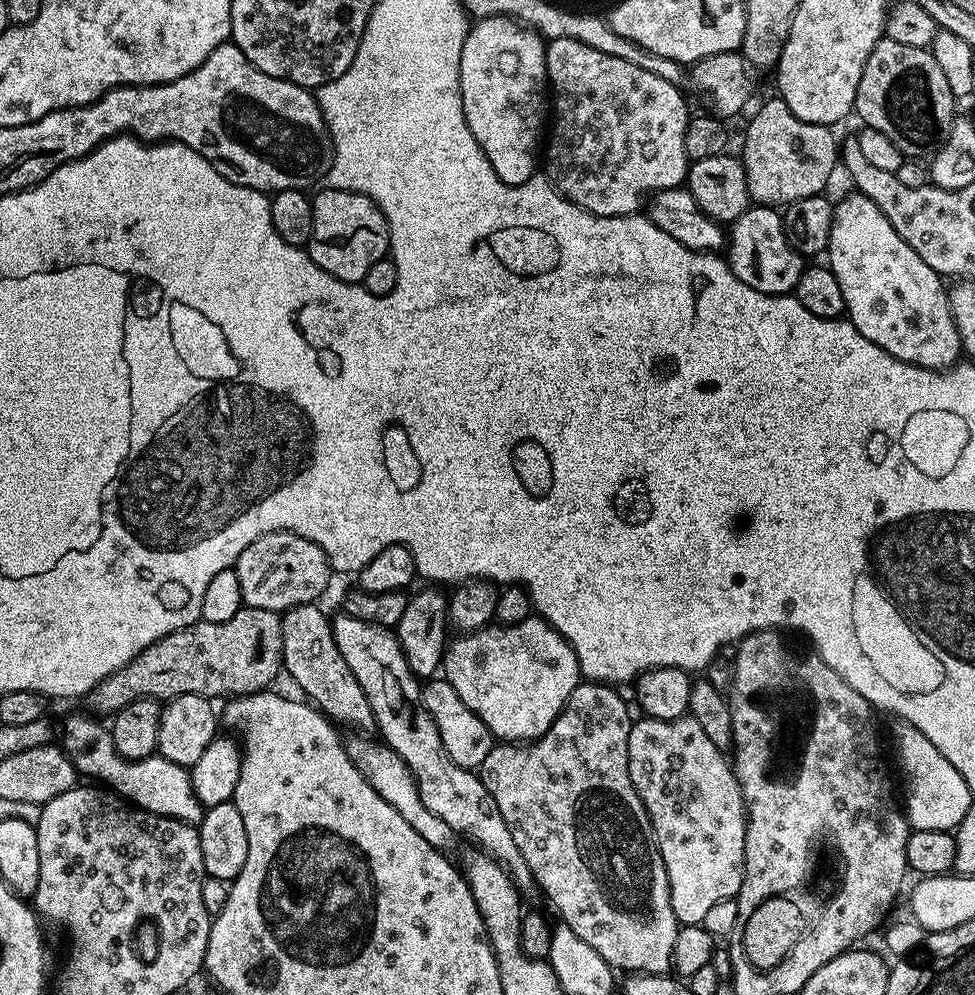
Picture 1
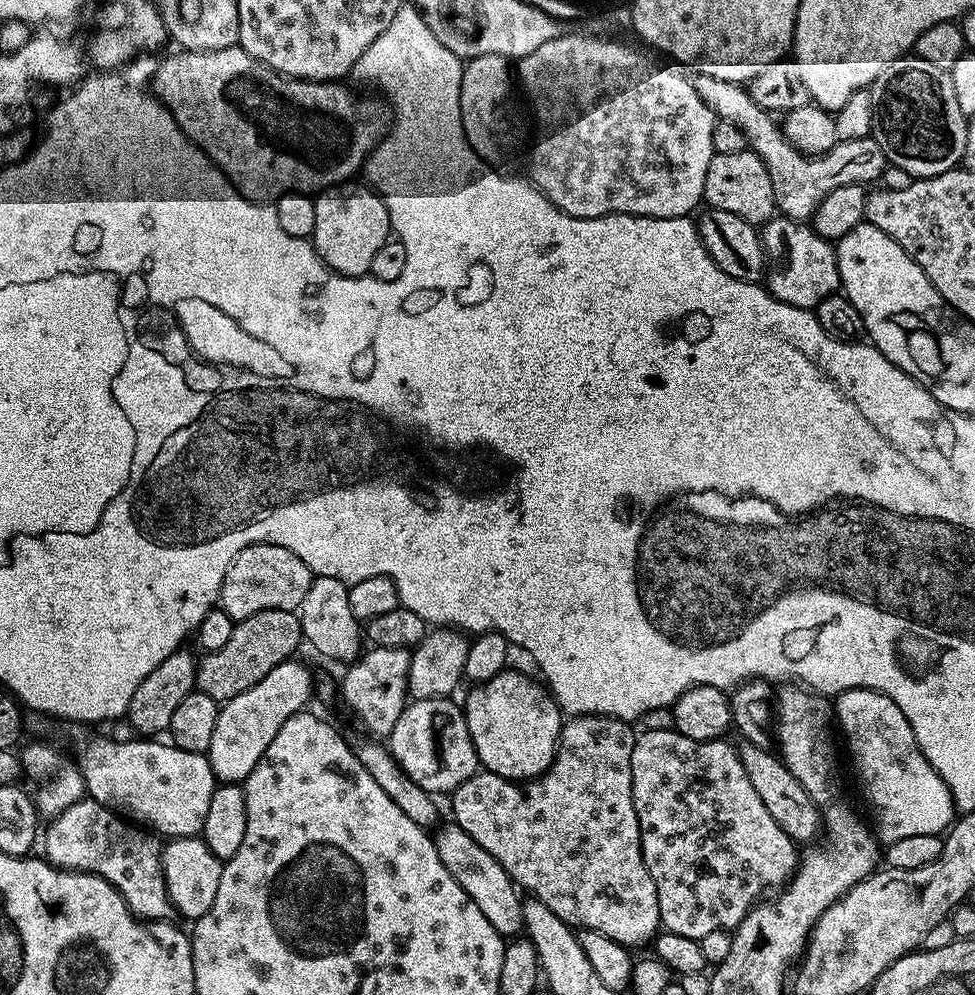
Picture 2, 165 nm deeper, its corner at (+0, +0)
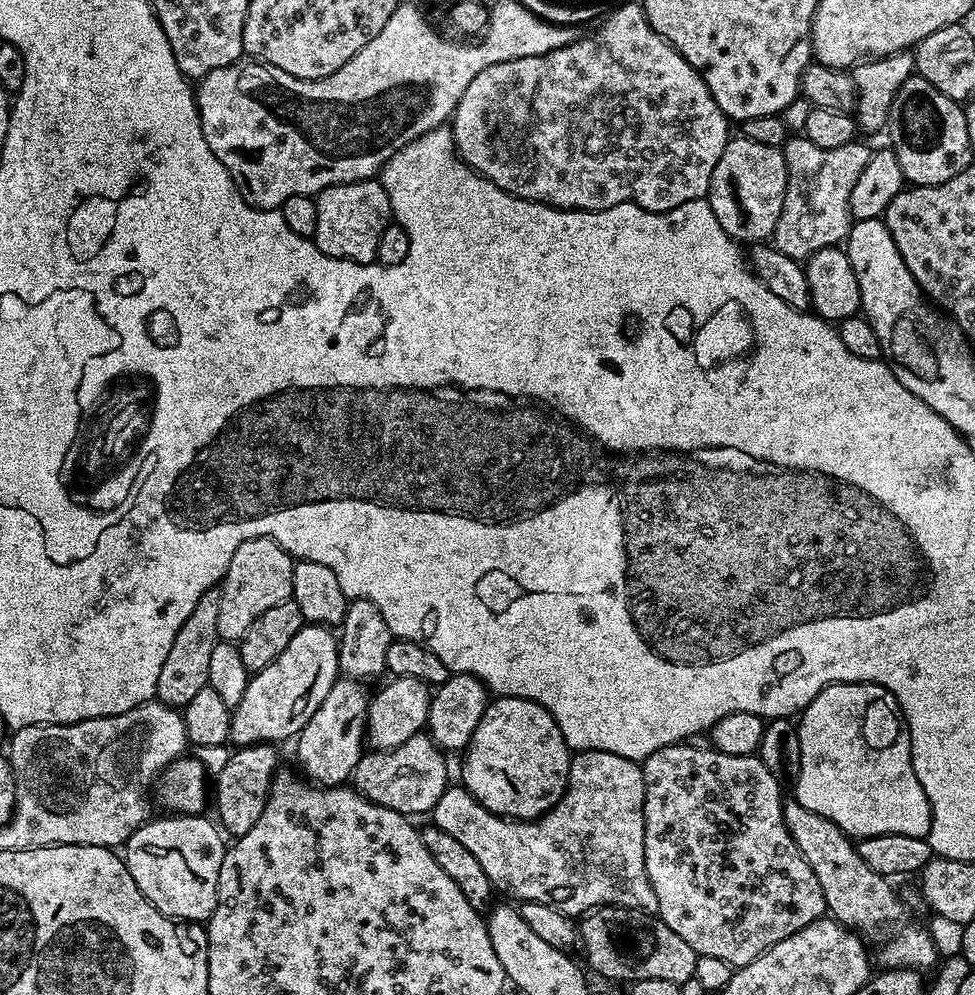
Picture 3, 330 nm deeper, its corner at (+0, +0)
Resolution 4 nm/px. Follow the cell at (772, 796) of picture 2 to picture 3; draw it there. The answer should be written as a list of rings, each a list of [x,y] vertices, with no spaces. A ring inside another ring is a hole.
[[[795,798],[785,799],[784,821],[802,858],[810,862],[810,870],[814,870],[814,875],[818,877],[818,886],[822,886],[824,895],[824,907],[831,919],[845,928],[851,928],[873,945],[880,944],[880,953],[877,956],[875,953],[874,960],[880,963],[881,969],[932,970],[937,967],[938,953],[927,927],[919,928],[914,921],[908,920],[908,908],[896,897],[895,890],[888,885],[891,883],[870,870],[866,862],[862,862],[856,844],[843,830],[834,826],[830,818],[822,818],[822,814],[806,810]]]

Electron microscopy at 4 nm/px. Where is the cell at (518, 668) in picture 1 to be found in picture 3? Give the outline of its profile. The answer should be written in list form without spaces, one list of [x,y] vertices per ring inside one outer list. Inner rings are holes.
[[[496,696],[495,698],[489,699],[486,710],[482,714],[482,719],[478,721],[478,727],[475,728],[467,748],[463,749],[463,756],[464,765],[460,768],[460,776],[464,779],[461,780],[462,787],[478,803],[486,806],[486,810],[490,810],[499,816],[506,816],[510,820],[537,820],[538,817],[549,812],[562,798],[562,794],[568,789],[568,771],[570,770],[570,762],[572,761],[568,743],[562,738],[562,730],[558,730],[558,722],[554,722],[552,715],[537,700],[527,700],[524,696]]]

